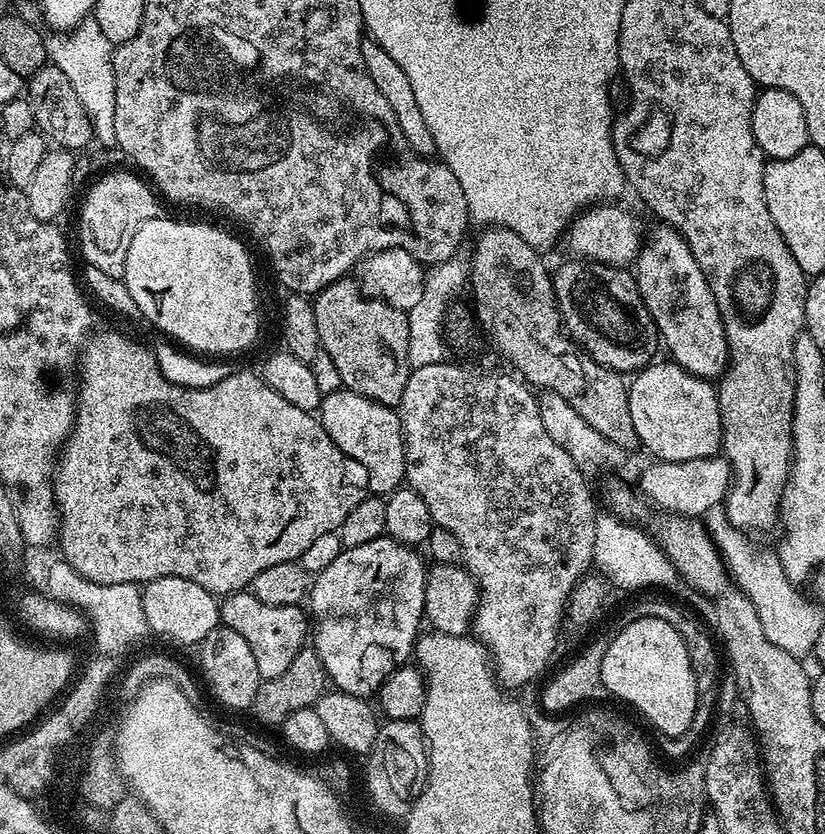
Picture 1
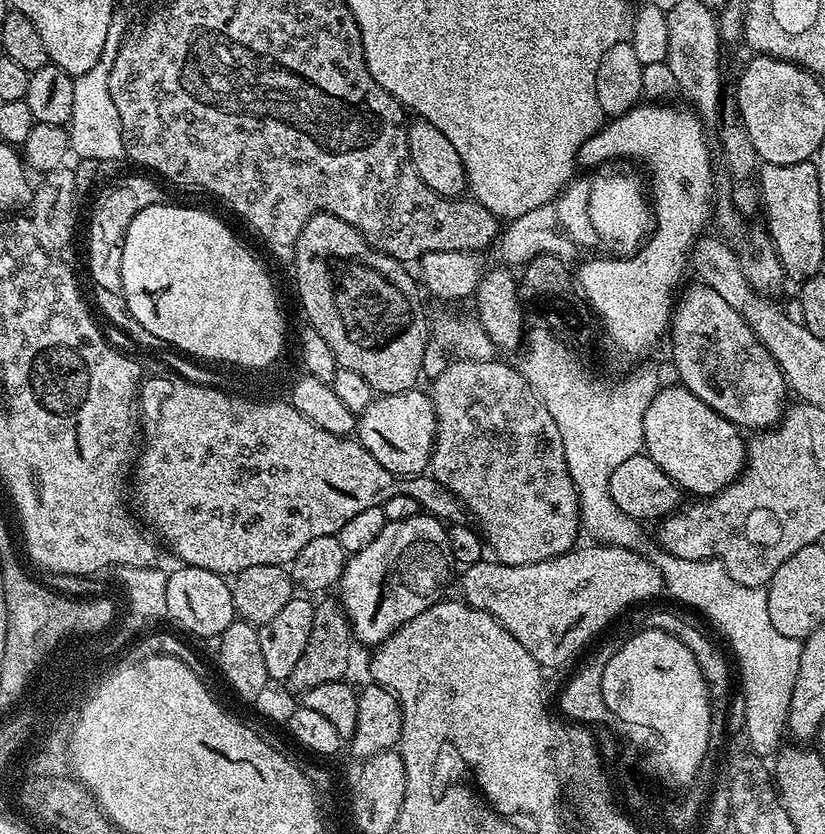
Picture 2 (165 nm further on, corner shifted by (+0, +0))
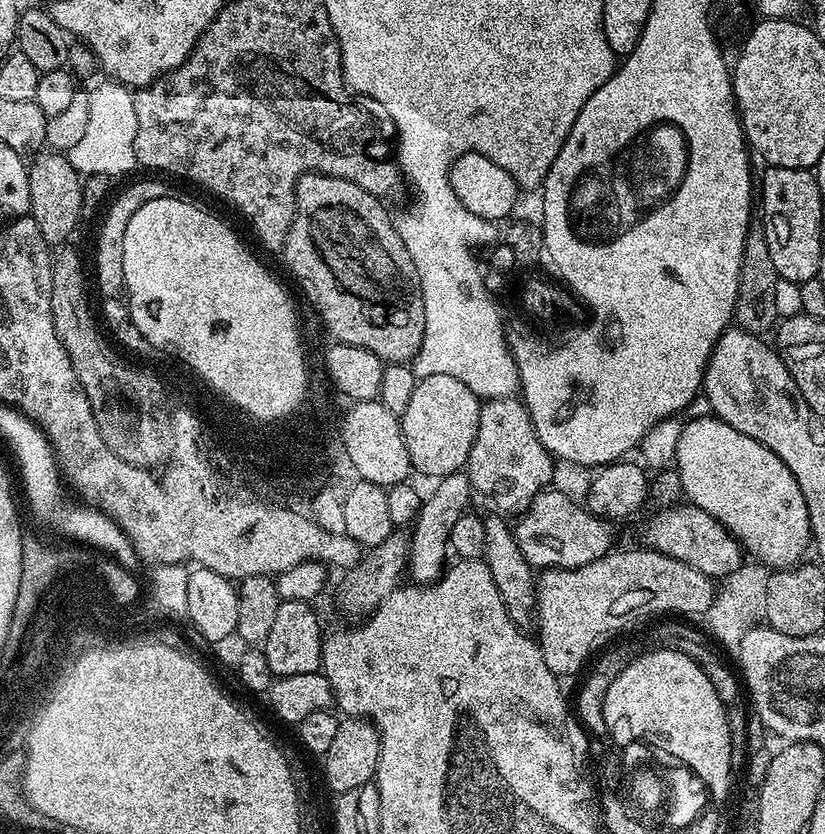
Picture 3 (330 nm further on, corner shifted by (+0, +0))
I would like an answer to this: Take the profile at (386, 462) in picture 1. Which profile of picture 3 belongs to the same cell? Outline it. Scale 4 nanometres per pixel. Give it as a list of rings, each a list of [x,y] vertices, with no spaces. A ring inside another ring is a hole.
[[[430,374],[417,379],[414,394],[410,394],[410,406],[399,417],[406,450],[417,473],[443,478],[467,465],[478,430],[481,403],[481,397],[475,396],[470,386],[450,378],[450,374]]]

